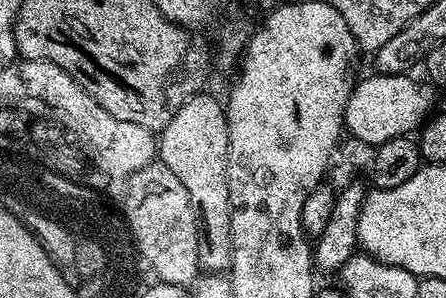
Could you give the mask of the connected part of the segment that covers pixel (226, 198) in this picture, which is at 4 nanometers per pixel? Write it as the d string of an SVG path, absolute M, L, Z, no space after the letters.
M201 93L195 95L190 101L186 101L186 105L182 105L182 109L178 109L178 113L174 113L174 117L170 121L170 125L166 125L164 130L158 135L158 159L159 162L166 165L166 169L170 169L170 173L174 173L174 177L178 177L178 181L182 181L182 185L186 189L186 193L190 193L190 201L196 208L196 221L200 225L198 233L198 261L200 262L200 270L204 273L224 273L231 268L232 265L232 234L230 233L230 217L232 216L232 206L230 205L230 185L228 184L228 146L230 145L230 137L228 136L228 112L225 104L220 103L212 95Z

